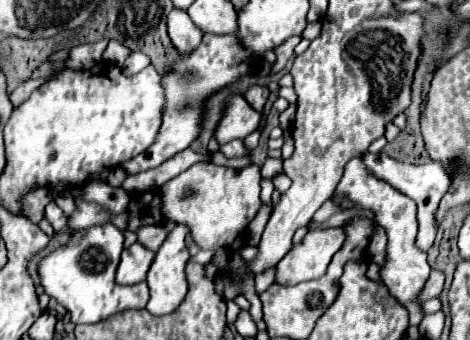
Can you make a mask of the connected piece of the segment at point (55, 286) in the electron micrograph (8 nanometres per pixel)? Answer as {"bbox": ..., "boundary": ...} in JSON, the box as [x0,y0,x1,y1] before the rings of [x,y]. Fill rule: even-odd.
{"bbox":[38,224,148,324],"boundary":[[[98,224],[88,230],[78,230],[70,236],[68,244],[44,256],[38,264],[38,276],[44,292],[58,300],[72,316],[74,324],[94,324],[116,312],[128,308],[144,308],[148,302],[148,284],[116,286],[114,272],[122,252],[124,234],[114,224]]]}

